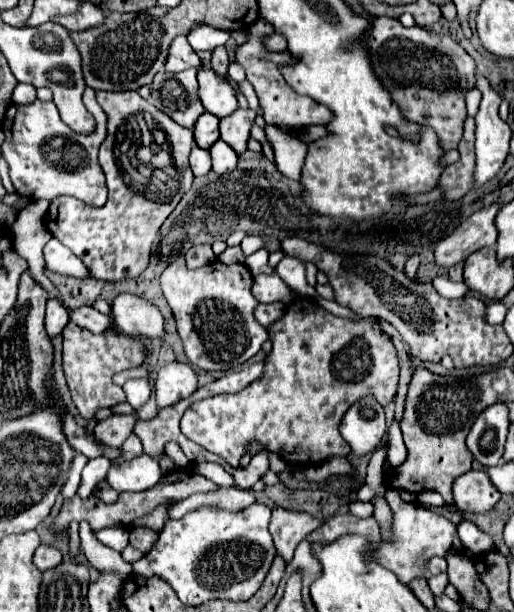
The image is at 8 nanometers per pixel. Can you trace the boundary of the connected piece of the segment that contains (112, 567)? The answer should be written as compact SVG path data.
M80 522L80 540L82 540L82 552L92 568L96 568L100 574L116 574L116 576L128 576L132 572L132 564L122 558L120 552L104 546L94 530L87 522Z

